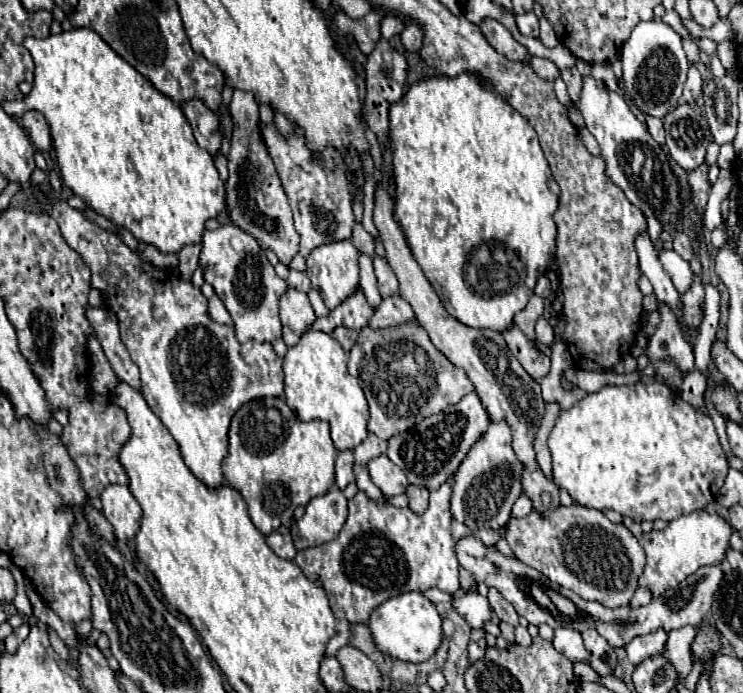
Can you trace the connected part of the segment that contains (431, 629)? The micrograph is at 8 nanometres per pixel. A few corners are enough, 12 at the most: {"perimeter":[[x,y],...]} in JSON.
{"perimeter":[[421,593],[381,603],[369,629],[383,655],[421,663],[443,639]]}

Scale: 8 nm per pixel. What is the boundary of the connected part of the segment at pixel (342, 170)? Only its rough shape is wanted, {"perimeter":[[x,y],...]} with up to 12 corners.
{"perimeter":[[297,125],[261,135],[293,209],[299,253],[349,239],[343,153]]}

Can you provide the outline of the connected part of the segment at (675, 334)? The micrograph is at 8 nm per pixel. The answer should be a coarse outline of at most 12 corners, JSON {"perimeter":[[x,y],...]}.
{"perimeter":[[657,301],[661,321],[647,345],[649,361],[671,357],[693,369],[675,311]]}

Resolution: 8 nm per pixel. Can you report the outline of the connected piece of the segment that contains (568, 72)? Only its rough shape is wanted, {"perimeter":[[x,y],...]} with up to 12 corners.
{"perimeter":[[577,67],[559,69],[571,101],[581,93],[581,73]]}

